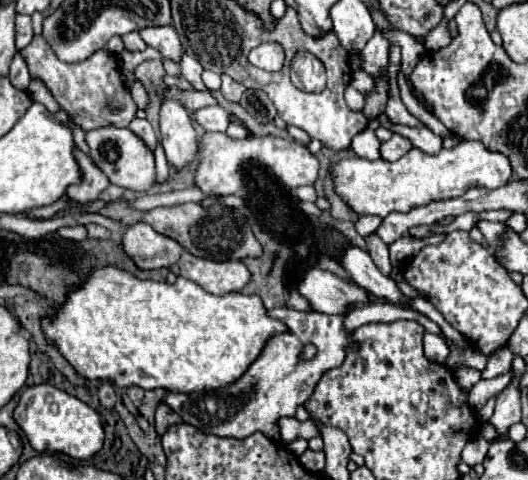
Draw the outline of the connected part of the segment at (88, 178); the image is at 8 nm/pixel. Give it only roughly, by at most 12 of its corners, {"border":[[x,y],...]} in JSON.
{"border":[[75,147],[83,171],[79,185],[71,185],[65,197],[95,201],[109,179],[91,159]]}

